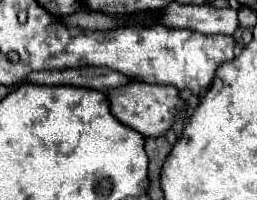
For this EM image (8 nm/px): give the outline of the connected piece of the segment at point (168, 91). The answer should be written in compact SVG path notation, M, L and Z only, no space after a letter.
M132 79L128 85L106 89L106 95L110 101L112 115L124 125L142 133L144 137L160 137L168 129L172 129L174 123L182 123L186 119L184 101L178 97L178 89L174 89L172 85L150 85L150 83Z

